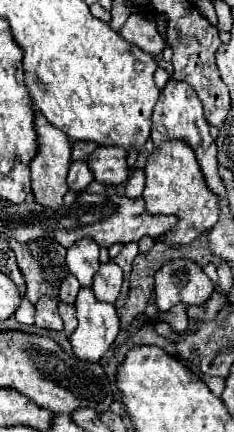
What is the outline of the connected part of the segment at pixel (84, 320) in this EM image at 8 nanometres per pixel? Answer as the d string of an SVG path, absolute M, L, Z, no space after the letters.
M81 288L79 294L77 294L77 300L75 300L75 308L77 308L79 326L77 326L77 330L69 336L71 346L73 346L73 352L75 352L75 356L81 358L81 360L99 362L101 356L113 346L113 342L115 342L115 338L117 338L117 334L119 334L119 318L117 318L115 306L97 300L97 298L93 296L93 288Z

